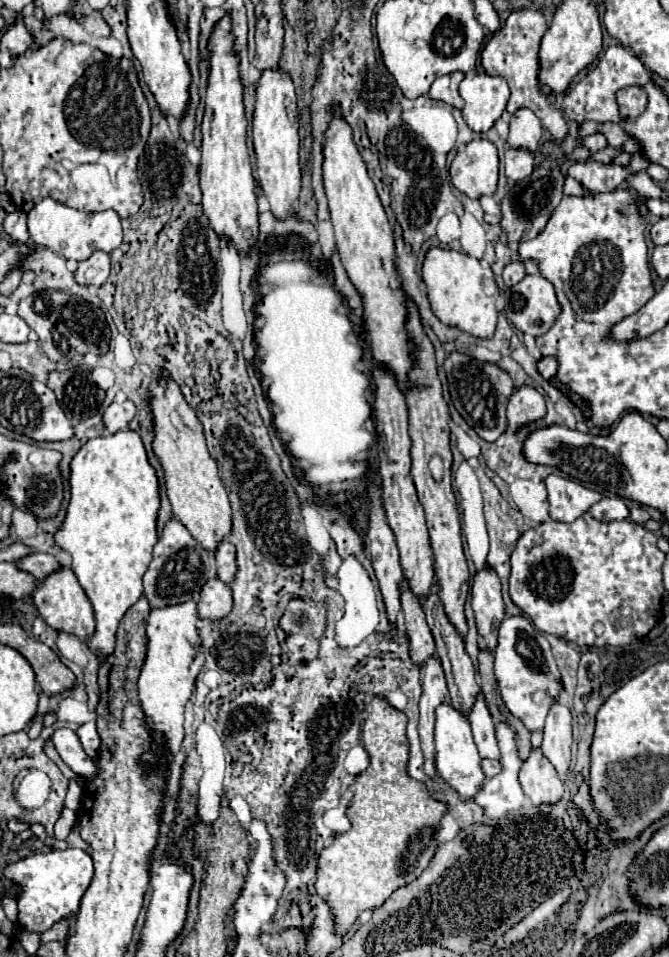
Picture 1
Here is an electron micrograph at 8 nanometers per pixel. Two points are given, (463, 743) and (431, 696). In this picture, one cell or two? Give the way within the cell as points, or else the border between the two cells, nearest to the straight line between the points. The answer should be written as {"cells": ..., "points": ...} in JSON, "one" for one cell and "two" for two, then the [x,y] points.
{"cells":"two","points":[[437,774],[435,766],[434,739],[434,729],[436,720],[435,710],[436,707],[440,705],[440,703],[443,703],[447,698],[449,698]]}

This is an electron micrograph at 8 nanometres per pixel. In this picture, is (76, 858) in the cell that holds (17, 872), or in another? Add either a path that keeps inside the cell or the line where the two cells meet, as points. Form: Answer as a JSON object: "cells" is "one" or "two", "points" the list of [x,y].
{"cells":"one","points":[[47,873]]}

